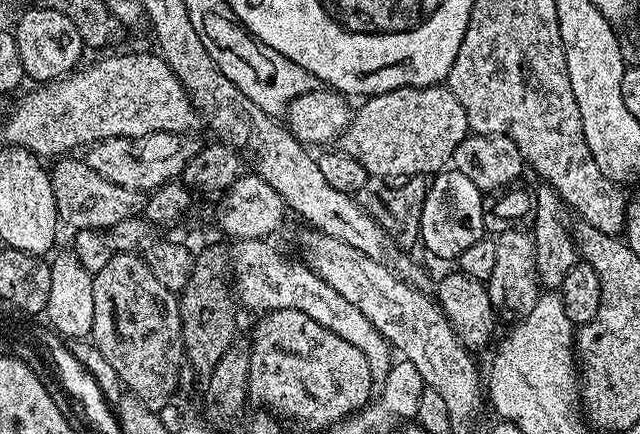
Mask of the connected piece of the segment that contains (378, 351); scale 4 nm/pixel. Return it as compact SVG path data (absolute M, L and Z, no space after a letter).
M241 239L230 248L229 271L233 276L233 294L236 300L242 306L244 303L251 311L259 311L258 313L297 309L297 313L313 317L313 321L317 321L317 325L325 325L329 333L337 333L337 337L349 341L349 345L357 345L357 349L365 353L365 361L369 361L372 380L382 385L391 372L393 348L375 328L373 321L369 321L361 309L345 301L345 297L341 297L333 285L316 275L306 262L293 263L281 252L274 251L269 244L262 239Z

